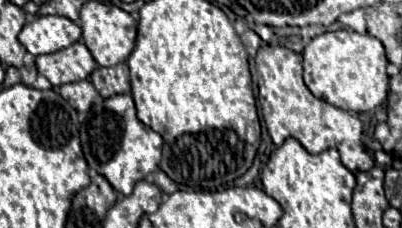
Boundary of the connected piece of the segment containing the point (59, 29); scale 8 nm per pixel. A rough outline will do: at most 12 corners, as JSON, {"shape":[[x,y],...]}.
{"shape":[[37,16],[19,32],[33,56],[69,48],[81,28],[65,16]]}

